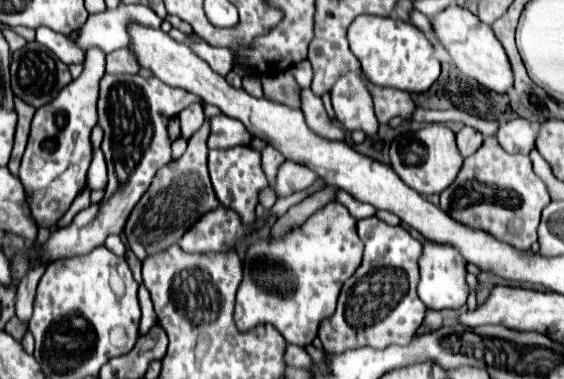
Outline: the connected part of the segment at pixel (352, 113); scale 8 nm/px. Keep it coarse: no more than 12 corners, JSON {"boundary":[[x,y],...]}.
{"boundary":[[359,72],[333,84],[331,102],[345,128],[375,136],[379,122]]}

